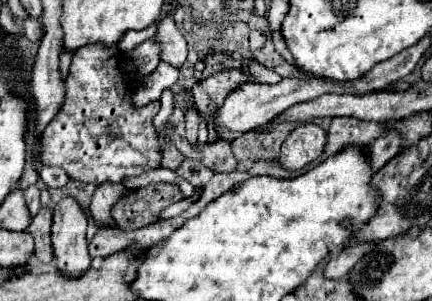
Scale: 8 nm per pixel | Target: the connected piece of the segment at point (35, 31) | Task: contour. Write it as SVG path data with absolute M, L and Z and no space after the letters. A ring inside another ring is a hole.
M27 19L23 25L25 25L23 27L25 29L25 37L29 41L33 41L33 43L41 41L41 37L43 37L43 23L39 19Z

